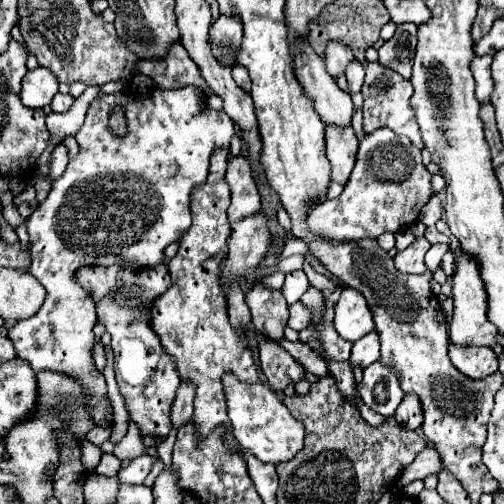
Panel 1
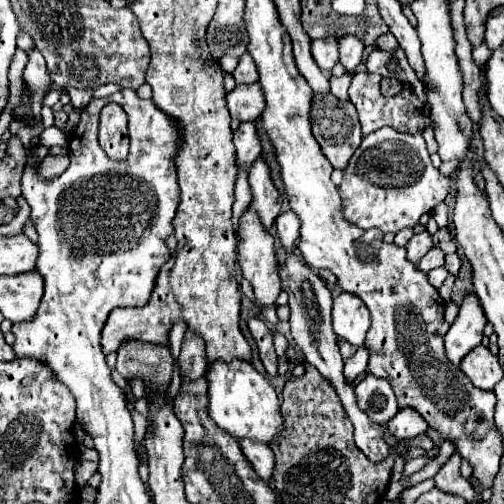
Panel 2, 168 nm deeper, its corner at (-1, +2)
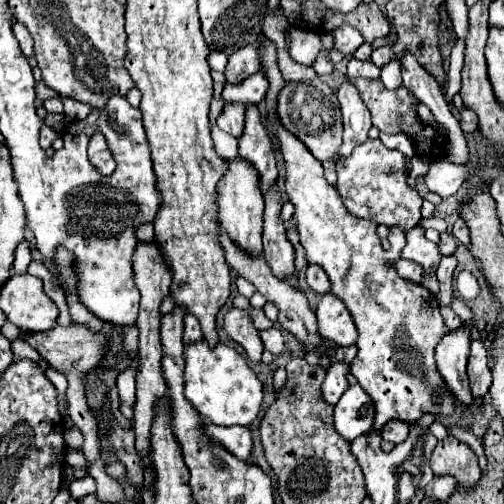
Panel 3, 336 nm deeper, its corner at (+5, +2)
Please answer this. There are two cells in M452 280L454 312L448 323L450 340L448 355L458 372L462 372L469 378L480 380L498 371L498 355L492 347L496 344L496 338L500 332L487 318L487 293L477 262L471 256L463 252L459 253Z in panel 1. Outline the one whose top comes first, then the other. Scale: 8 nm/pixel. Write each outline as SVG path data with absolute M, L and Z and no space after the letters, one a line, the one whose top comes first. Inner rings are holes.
M460 252L452 280L454 312L450 323L448 323L450 344L456 344L459 347L493 347L500 332L487 318L487 293L485 292L482 276L479 274L477 262L471 256Z
M450 344L448 355L458 372L475 380L480 380L498 371L498 355L492 347L459 347L456 344Z

